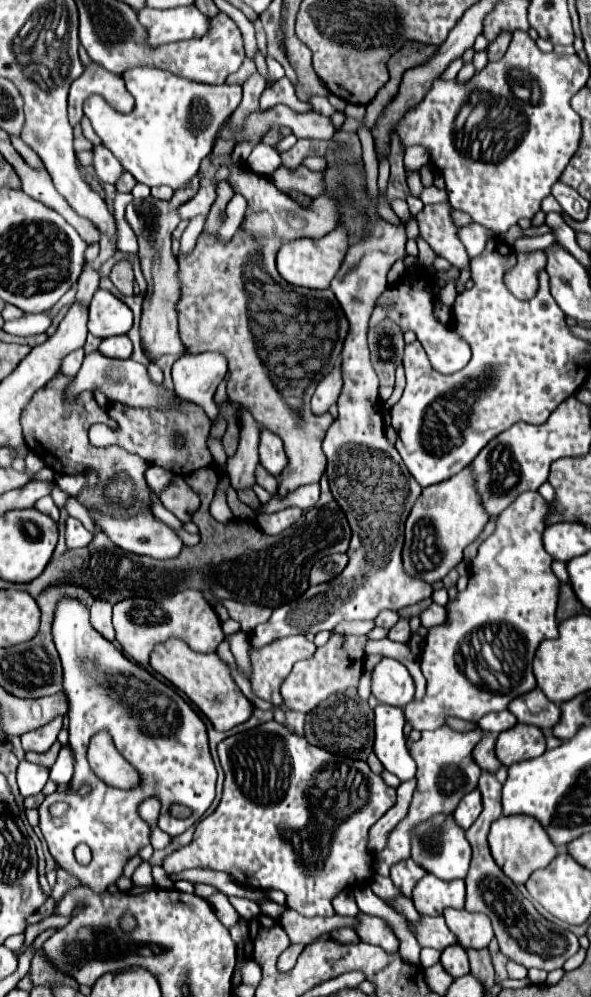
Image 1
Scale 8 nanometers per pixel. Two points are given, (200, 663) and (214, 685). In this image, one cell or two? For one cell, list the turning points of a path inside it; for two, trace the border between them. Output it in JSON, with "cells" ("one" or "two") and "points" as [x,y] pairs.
{"cells":"one","points":[[212,673]]}

